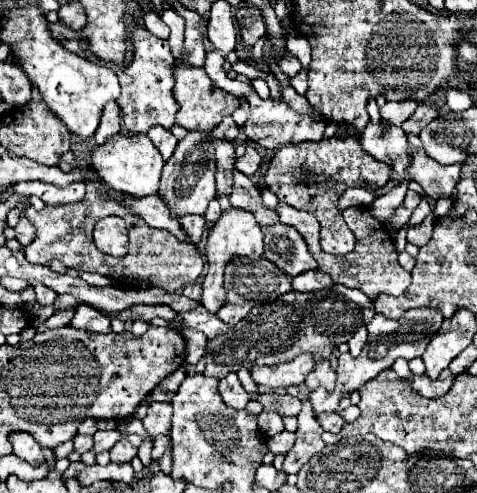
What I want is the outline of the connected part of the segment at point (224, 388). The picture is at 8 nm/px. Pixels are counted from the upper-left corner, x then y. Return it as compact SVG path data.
M229 372L223 380L219 380L219 394L229 408L245 408L245 404L251 400L235 372Z

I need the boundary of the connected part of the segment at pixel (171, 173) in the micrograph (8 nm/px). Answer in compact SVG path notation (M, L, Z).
M189 132L181 142L177 142L175 154L163 168L159 198L171 206L171 214L175 218L183 218L183 214L205 214L207 204L215 198L215 156L211 146L211 136L201 132Z

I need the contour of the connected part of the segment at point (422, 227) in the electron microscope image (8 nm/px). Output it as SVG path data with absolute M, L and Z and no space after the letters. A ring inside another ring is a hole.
M429 214L421 224L407 230L407 242L417 244L417 246L427 244L431 238L431 232L433 232L433 224L435 224L435 218L433 218L433 214Z

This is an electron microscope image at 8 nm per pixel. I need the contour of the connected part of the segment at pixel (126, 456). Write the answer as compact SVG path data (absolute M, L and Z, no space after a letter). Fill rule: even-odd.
M123 436L113 448L111 448L111 462L131 462L137 454L137 448L129 444L129 440Z

